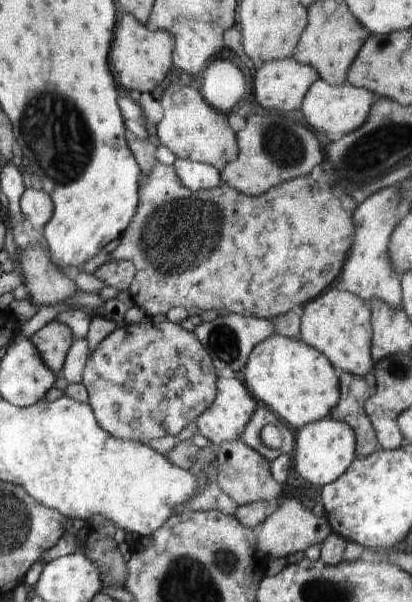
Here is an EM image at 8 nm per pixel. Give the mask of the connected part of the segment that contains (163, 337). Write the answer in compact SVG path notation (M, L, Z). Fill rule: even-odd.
M147 318L140 324L125 323L107 335L87 359L81 383L87 390L88 404L94 411L101 429L121 441L149 446L153 439L177 435L209 409L217 395L218 376L215 372L211 357L203 349L196 335L183 331L180 324L172 324L168 319L158 324Z

